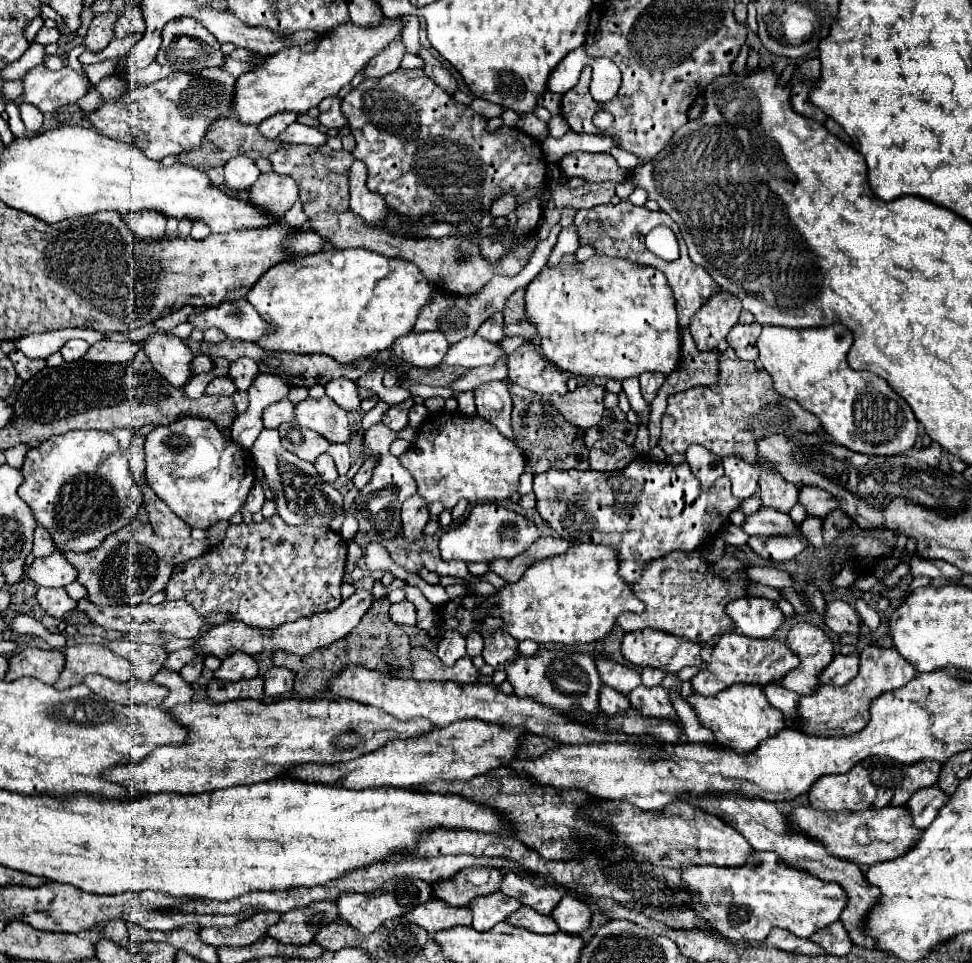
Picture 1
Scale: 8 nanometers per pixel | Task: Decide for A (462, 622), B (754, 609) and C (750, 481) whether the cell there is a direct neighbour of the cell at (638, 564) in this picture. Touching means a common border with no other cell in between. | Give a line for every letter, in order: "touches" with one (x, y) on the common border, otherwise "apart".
A: touches (617, 553)
B: apart
C: touches (730, 489)

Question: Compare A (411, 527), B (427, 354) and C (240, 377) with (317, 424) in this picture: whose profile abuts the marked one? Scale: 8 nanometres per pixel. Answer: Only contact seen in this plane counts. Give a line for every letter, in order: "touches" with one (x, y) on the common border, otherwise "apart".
A: apart
B: apart
C: apart

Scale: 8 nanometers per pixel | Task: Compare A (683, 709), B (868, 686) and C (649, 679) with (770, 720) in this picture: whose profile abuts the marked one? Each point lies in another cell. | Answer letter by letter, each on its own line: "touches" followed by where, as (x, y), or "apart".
A: touches (700, 722)
B: touches (795, 711)
C: apart

